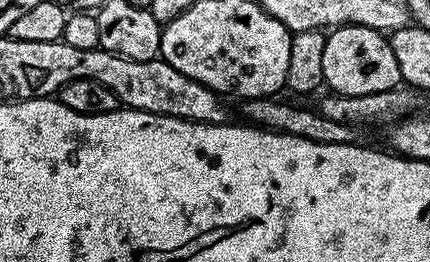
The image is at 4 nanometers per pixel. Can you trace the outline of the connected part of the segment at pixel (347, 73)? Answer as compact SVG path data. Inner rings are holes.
M341 24L327 33L326 50L322 50L322 74L324 84L342 96L378 94L401 83L398 61L388 45L388 36L357 24Z

